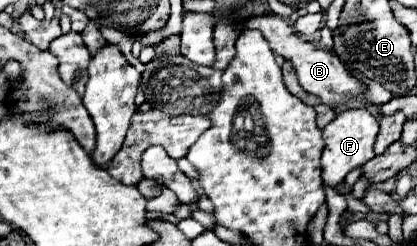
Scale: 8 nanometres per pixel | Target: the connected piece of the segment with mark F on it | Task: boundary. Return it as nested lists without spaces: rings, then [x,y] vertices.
[[[349,109],[339,113],[325,129],[323,129],[323,139],[327,143],[323,157],[321,157],[321,167],[323,167],[323,183],[327,187],[339,185],[349,171],[355,167],[361,167],[369,159],[375,157],[373,153],[373,143],[379,133],[379,121],[367,111],[367,109]]]

